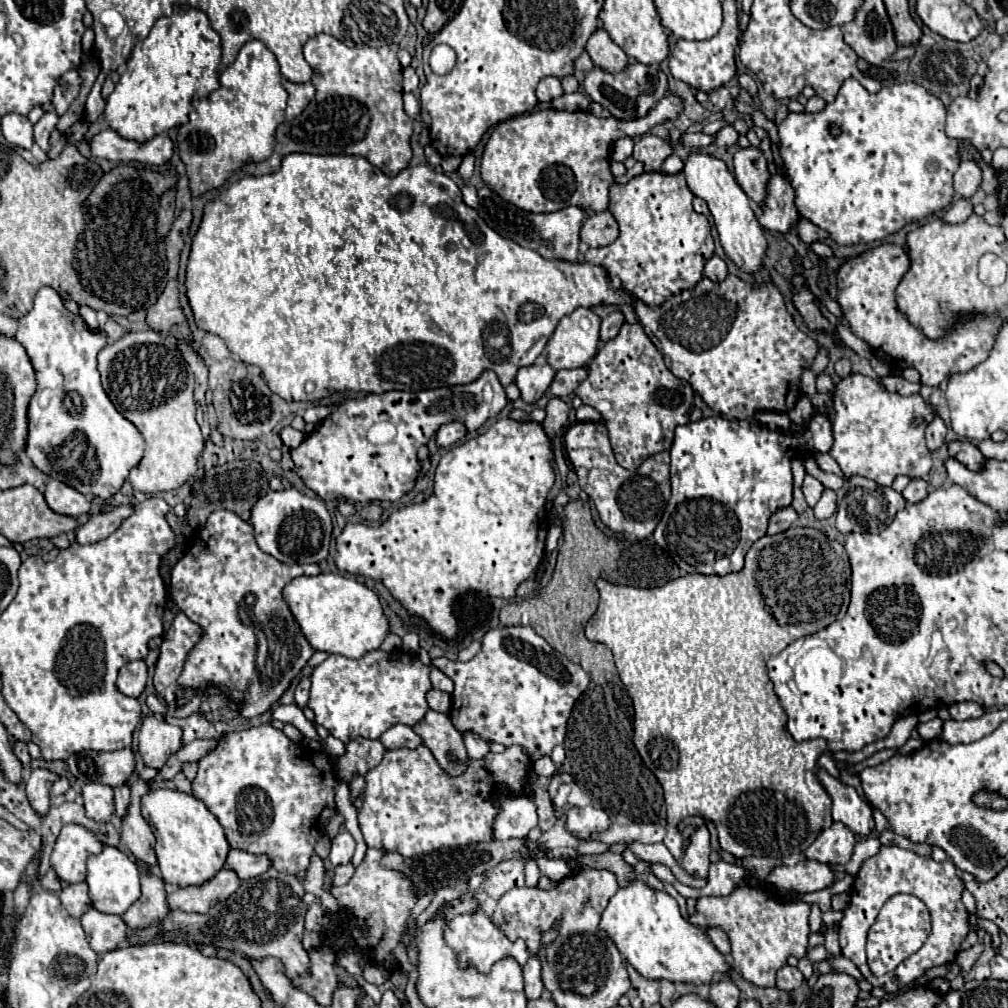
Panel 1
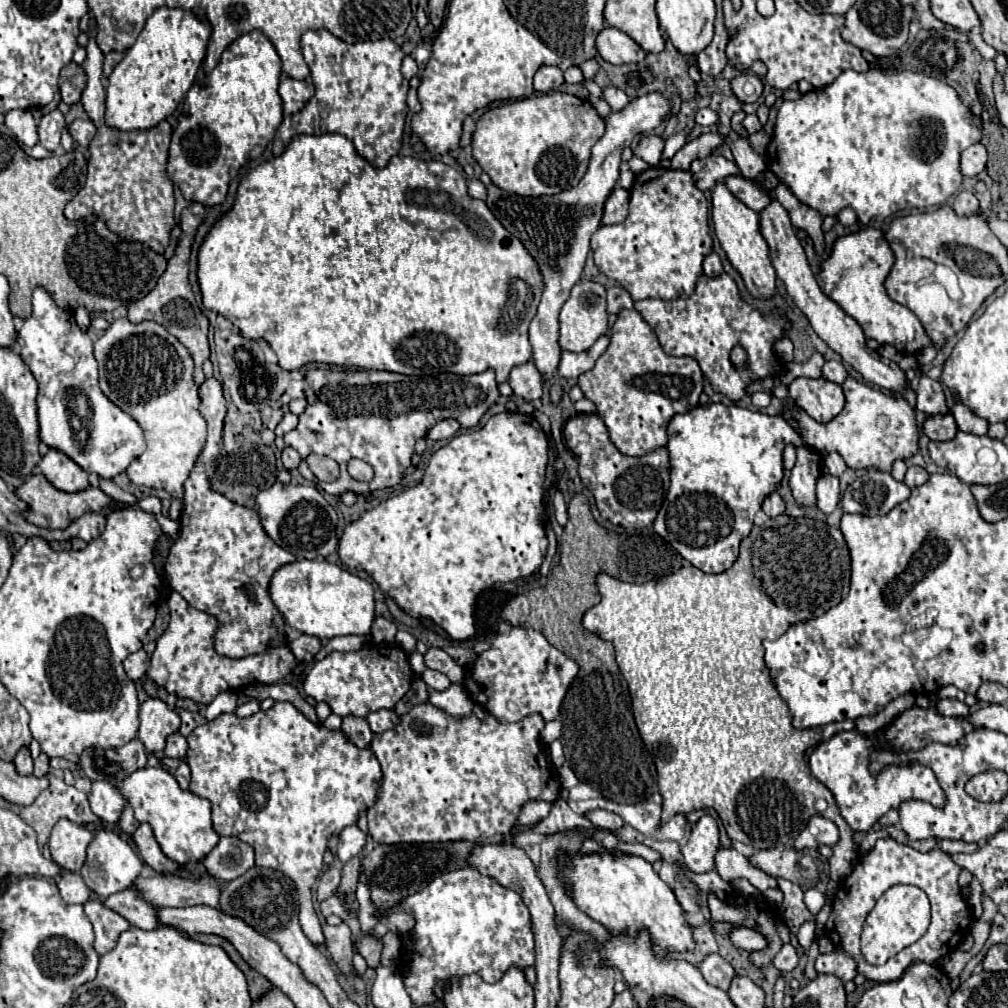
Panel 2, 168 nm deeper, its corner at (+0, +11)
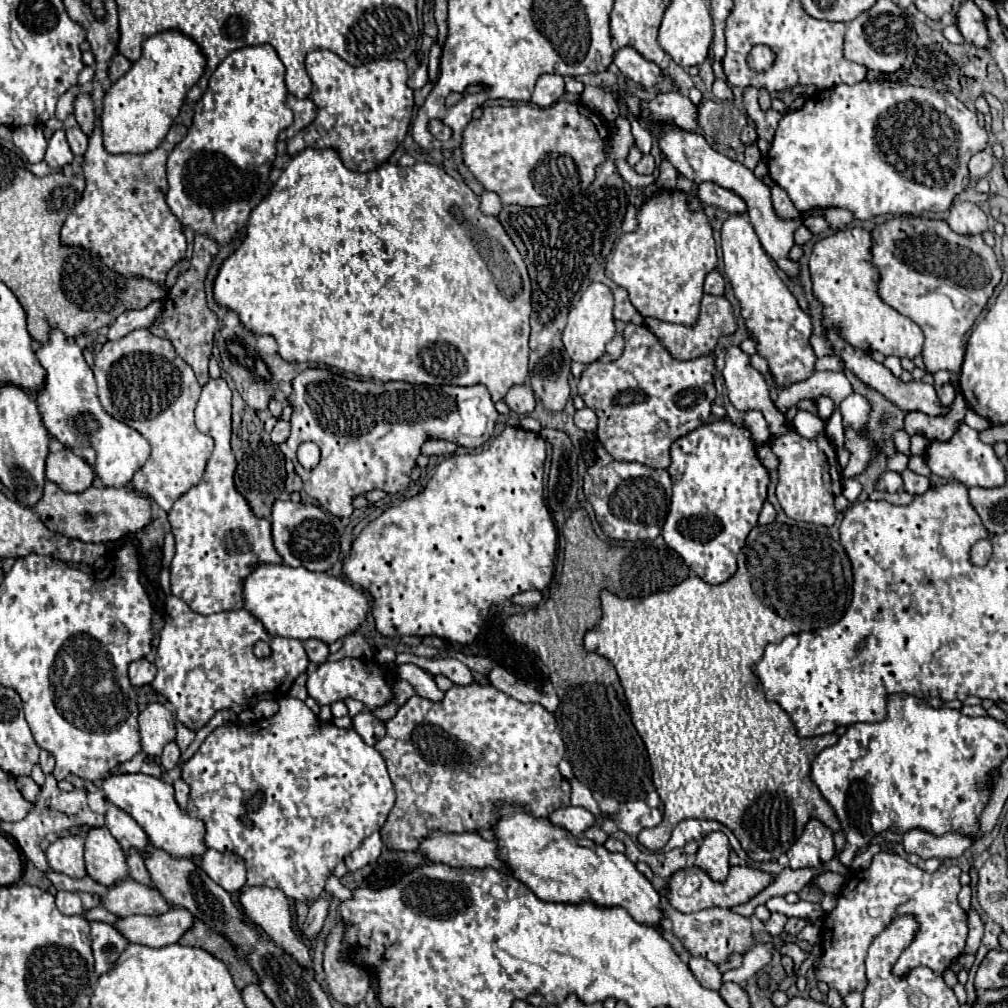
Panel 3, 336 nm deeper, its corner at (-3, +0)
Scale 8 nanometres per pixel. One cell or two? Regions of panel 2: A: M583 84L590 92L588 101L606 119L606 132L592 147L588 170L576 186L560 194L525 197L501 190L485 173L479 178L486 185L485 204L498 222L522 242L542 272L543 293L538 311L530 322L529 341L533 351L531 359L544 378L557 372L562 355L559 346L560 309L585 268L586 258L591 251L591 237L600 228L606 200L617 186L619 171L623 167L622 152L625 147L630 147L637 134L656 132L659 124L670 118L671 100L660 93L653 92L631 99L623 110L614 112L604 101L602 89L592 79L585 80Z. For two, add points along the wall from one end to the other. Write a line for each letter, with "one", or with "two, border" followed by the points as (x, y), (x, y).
A: one

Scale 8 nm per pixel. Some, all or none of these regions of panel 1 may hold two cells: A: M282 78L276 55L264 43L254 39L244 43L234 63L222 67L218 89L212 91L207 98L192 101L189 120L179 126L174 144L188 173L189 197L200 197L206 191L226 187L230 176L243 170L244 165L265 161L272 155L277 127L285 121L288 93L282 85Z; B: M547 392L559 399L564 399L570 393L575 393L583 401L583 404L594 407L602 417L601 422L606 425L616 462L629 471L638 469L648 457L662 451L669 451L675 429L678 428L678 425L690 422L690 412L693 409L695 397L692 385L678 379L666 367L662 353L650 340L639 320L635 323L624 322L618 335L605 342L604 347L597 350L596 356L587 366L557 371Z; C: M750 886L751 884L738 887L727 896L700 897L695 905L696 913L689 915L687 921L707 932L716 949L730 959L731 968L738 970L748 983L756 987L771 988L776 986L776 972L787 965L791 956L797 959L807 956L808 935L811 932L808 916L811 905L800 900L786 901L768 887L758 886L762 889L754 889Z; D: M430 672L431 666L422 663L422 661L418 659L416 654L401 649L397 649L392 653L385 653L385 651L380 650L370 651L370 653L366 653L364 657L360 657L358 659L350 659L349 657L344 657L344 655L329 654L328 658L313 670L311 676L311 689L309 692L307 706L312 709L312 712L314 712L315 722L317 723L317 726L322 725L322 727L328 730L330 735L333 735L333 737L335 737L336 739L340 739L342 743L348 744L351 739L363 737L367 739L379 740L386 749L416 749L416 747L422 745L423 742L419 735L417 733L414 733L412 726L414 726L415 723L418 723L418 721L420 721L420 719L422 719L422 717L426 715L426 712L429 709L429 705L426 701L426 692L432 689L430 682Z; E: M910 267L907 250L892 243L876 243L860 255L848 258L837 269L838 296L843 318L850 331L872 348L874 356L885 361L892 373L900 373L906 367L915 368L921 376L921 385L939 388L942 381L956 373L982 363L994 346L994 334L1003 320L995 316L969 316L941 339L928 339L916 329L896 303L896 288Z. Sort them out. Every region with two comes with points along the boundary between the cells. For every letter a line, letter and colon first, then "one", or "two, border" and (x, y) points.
A: one
B: two, border (587, 366), (588, 372), (574, 389), (575, 392)
C: two, border (706, 931), (710, 927), (715, 926), (728, 937), (731, 949), (730, 958)
D: two, border (411, 726), (401, 723), (393, 724), (379, 739)
E: one

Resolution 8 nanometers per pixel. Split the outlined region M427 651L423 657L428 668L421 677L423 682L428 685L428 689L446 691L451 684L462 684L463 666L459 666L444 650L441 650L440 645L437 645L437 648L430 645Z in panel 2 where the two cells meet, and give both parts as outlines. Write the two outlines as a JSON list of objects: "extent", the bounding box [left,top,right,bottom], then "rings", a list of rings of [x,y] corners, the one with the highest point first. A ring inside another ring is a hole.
[{"extent":[423,645,464,684],"rings":[[[430,645],[427,651],[423,657],[428,668],[445,674],[452,681],[452,684],[462,684],[464,679],[463,666],[459,666],[444,650],[441,650],[440,645],[437,645],[437,648]]]},{"extent":[421,668,452,691],"rings":[[[426,668],[421,677],[423,682],[428,685],[428,689],[431,690],[446,691],[452,684],[452,681],[445,674],[431,668]]]}]

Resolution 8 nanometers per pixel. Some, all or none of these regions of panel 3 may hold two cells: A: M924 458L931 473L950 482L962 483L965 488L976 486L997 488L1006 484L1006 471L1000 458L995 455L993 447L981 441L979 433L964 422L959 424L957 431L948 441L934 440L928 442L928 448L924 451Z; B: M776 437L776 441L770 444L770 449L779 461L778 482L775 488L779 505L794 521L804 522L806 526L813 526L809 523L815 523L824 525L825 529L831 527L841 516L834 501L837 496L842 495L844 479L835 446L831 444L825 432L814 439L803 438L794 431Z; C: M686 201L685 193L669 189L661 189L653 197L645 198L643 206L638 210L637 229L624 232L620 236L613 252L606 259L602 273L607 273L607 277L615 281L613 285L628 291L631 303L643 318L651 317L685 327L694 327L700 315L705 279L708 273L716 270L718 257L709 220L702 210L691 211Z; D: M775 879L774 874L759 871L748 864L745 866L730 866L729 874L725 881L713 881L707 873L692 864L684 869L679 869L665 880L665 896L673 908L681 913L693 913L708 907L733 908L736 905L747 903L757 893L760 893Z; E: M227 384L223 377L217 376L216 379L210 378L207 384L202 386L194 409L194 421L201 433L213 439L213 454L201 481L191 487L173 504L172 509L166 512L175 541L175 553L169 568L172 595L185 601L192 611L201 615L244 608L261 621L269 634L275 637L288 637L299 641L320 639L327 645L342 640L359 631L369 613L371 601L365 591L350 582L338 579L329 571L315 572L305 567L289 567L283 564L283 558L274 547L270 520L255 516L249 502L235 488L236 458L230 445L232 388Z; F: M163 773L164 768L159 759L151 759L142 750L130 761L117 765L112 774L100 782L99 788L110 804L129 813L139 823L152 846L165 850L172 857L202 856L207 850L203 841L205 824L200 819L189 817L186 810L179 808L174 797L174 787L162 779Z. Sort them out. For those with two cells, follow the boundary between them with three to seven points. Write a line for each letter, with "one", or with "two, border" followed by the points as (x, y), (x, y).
A: one
B: one
C: one
D: one
E: two, border (282, 563), (259, 562), (250, 570), (242, 580), (242, 602), (244, 607)
F: two, border (112, 774), (118, 772), (143, 772), (161, 778)

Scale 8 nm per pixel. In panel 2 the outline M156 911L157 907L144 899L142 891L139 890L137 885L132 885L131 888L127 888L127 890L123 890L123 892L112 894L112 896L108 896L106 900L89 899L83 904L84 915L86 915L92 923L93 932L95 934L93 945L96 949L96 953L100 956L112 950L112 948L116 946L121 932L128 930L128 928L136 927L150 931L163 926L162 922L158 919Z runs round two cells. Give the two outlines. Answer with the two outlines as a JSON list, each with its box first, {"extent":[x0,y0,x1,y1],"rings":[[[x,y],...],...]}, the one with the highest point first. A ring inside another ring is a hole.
[{"extent":[103,885,163,931],"rings":[[[132,885],[123,892],[112,894],[103,902],[107,908],[126,918],[131,927],[150,931],[163,926],[156,913],[157,907],[144,899],[137,885]]]},{"extent":[83,899,131,956],"rings":[[[102,899],[87,900],[83,904],[83,912],[92,923],[95,934],[93,945],[100,956],[116,946],[121,932],[131,928],[126,918],[107,908]]]}]

